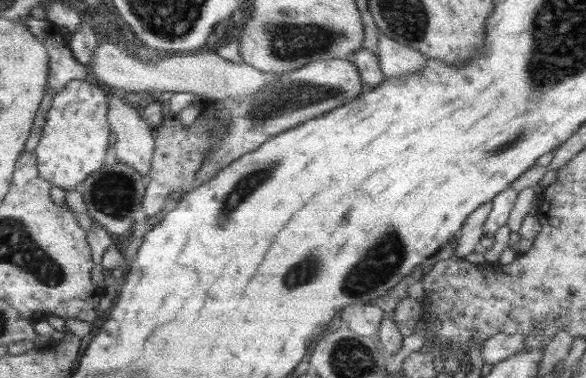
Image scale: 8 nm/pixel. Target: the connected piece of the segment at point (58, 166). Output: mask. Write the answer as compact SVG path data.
M72 80L63 89L56 91L51 108L47 111L47 120L43 134L34 153L41 178L47 179L53 186L65 189L77 189L91 173L103 167L111 158L109 147L110 126L107 118L107 93L95 84L83 80Z

